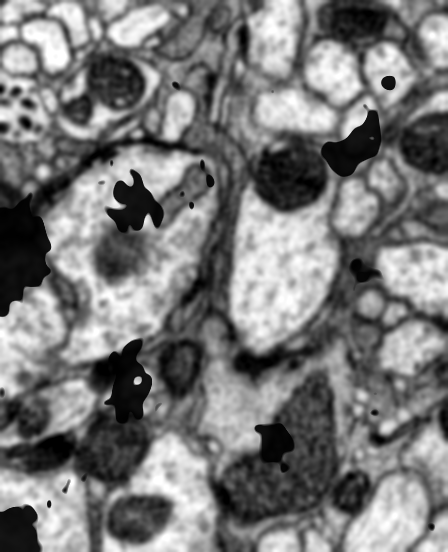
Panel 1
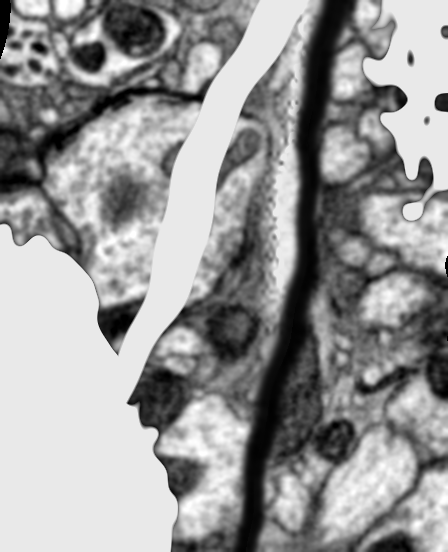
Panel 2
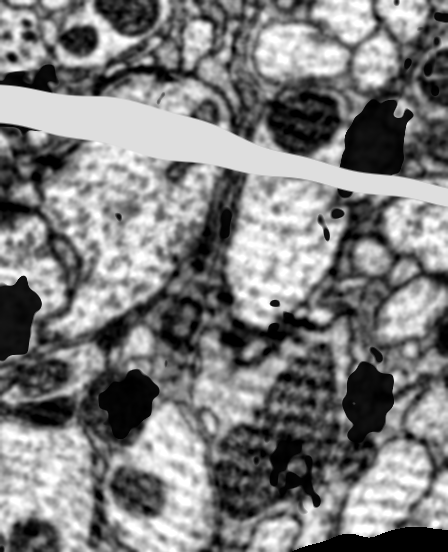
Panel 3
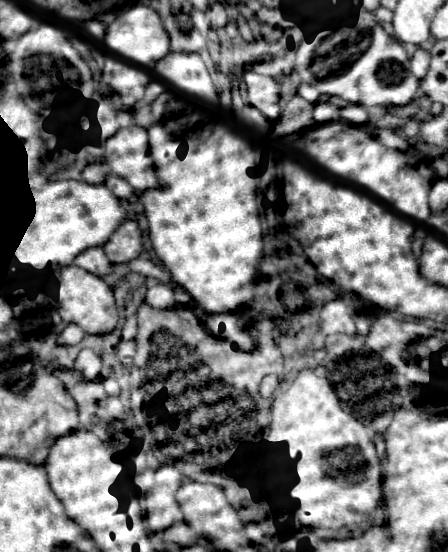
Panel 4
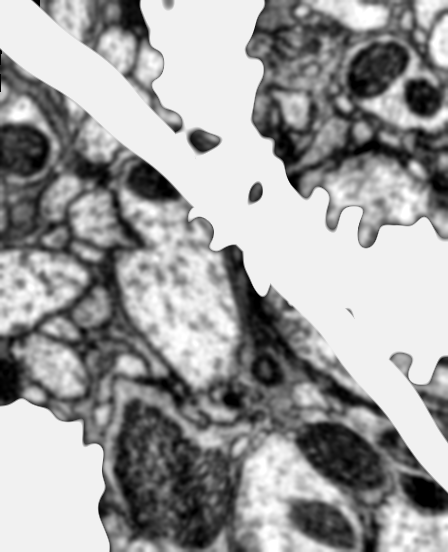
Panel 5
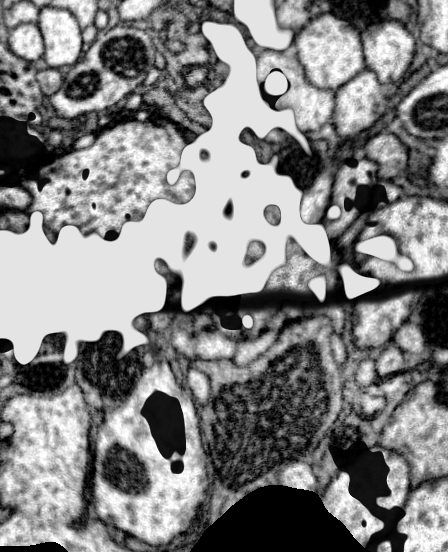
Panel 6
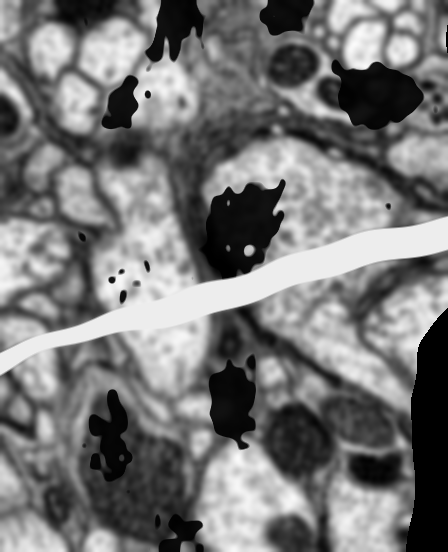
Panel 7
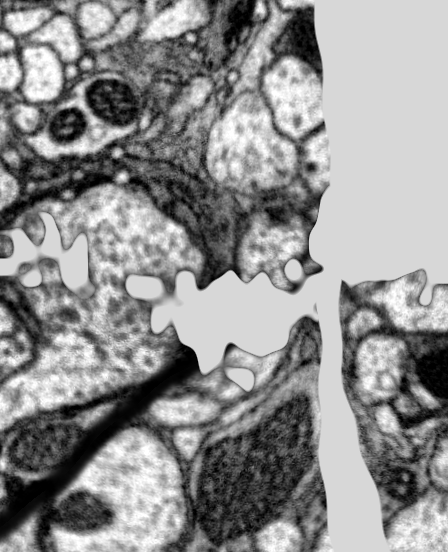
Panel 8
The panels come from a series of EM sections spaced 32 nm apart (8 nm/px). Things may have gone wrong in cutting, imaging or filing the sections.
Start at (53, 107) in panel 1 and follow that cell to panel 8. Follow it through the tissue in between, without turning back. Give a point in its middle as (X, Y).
(26, 118)

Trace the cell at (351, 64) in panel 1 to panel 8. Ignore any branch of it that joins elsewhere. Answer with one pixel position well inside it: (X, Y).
(295, 90)

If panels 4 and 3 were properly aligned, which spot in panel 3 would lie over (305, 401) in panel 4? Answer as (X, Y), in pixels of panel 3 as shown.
(172, 435)

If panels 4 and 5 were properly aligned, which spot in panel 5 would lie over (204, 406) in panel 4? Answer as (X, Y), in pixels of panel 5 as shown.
(180, 478)

